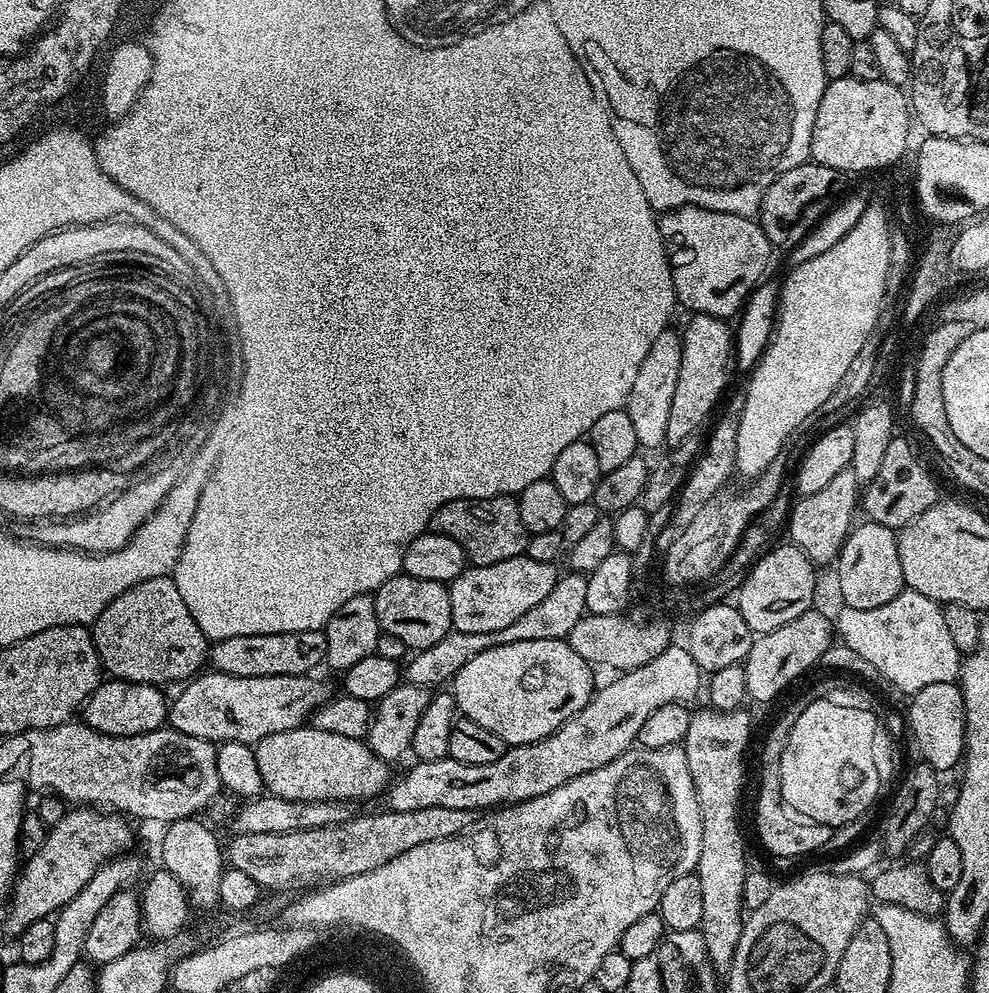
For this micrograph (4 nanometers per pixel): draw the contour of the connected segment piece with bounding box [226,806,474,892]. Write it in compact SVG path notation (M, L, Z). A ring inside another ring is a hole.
M426 806L426 810L383 810L373 816L353 815L352 819L340 824L322 826L318 830L294 830L286 834L242 834L233 835L232 841L226 844L226 860L231 867L250 874L261 889L272 892L284 892L287 888L320 886L325 882L345 880L348 876L366 874L366 870L374 870L390 858L398 858L398 854L406 854L413 846L422 846L422 842L438 842L438 838L454 838L473 827L473 813L466 810L450 810L450 806Z

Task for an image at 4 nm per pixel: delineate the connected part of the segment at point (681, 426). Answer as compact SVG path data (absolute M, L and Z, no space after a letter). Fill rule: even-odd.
M692 314L687 317L688 325L682 328L682 370L678 370L678 387L674 390L674 402L670 406L670 419L666 422L666 441L669 445L677 445L697 435L704 423L709 423L708 415L716 408L724 387L728 384L728 367L734 364L734 332L727 328L725 321L719 316L702 316Z

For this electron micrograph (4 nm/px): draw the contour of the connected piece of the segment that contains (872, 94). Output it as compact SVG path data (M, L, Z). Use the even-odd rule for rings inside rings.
M851 74L829 80L814 118L811 159L845 174L888 168L903 158L911 124L914 116L904 88L882 79L860 81Z

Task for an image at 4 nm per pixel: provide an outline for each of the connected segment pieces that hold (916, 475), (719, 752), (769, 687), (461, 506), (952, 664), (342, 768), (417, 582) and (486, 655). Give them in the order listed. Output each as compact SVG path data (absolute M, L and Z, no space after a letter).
M893 438L890 446L886 446L886 455L882 457L882 466L878 466L878 474L874 474L872 481L863 489L862 512L873 524L899 530L918 518L918 514L930 510L937 499L936 480L920 461L919 454L912 449L911 442Z
M704 706L701 712L692 712L690 730L682 745L686 762L690 766L690 778L694 778L694 790L702 814L702 850L698 854L696 876L702 882L702 922L698 931L704 936L708 956L713 968L726 970L732 964L738 938L744 929L746 907L743 900L743 884L750 864L744 861L744 836L740 833L740 791L744 788L744 751L752 736L752 720L744 710L718 712L711 706Z
M809 610L794 618L793 621L786 622L786 626L778 626L778 630L759 633L753 639L750 646L750 654L744 660L742 665L746 674L746 690L748 691L747 699L757 700L758 703L764 704L767 700L775 698L779 692L784 692L799 676L804 676L812 667L820 664L822 654L826 654L828 648L834 644L834 624L833 621L827 620L822 613L817 610Z
M511 496L485 500L455 500L442 506L434 517L435 527L462 546L473 565L506 562L506 558L523 556L528 550L529 532L522 522L520 505Z
M906 588L885 606L871 610L842 606L839 611L836 632L841 643L873 663L906 694L931 682L954 682L959 677L962 654L947 631L943 607L936 601Z
M310 724L267 735L254 745L254 750L267 793L288 801L342 801L354 804L356 800L381 795L392 778L389 763L378 758L364 740L318 730Z
M405 574L390 578L374 593L381 632L394 634L394 638L406 642L410 650L434 646L434 642L446 638L446 634L453 631L448 589L449 585L442 581Z
M567 639L510 642L482 650L482 654L474 654L474 658L470 658L470 662L466 662L466 666L456 672L450 691L456 698L456 707L463 719L478 722L478 726L486 726L486 730L498 734L505 745L515 746L546 738L561 728L571 716L578 714L578 710L582 710L586 702L592 700L592 672L593 665L584 660L582 654L574 654Z

